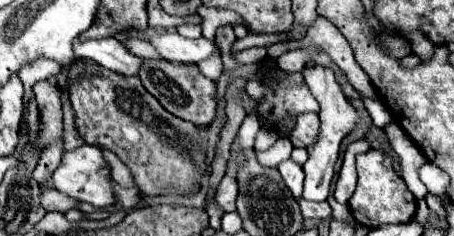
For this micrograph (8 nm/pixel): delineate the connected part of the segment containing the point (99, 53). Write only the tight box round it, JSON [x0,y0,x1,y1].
[72,38,142,76]

